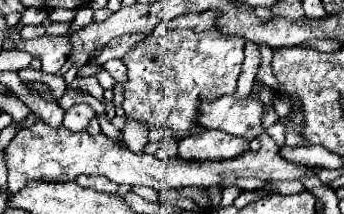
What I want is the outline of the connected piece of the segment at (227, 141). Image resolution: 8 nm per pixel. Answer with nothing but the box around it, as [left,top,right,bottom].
[177,129,249,160]

